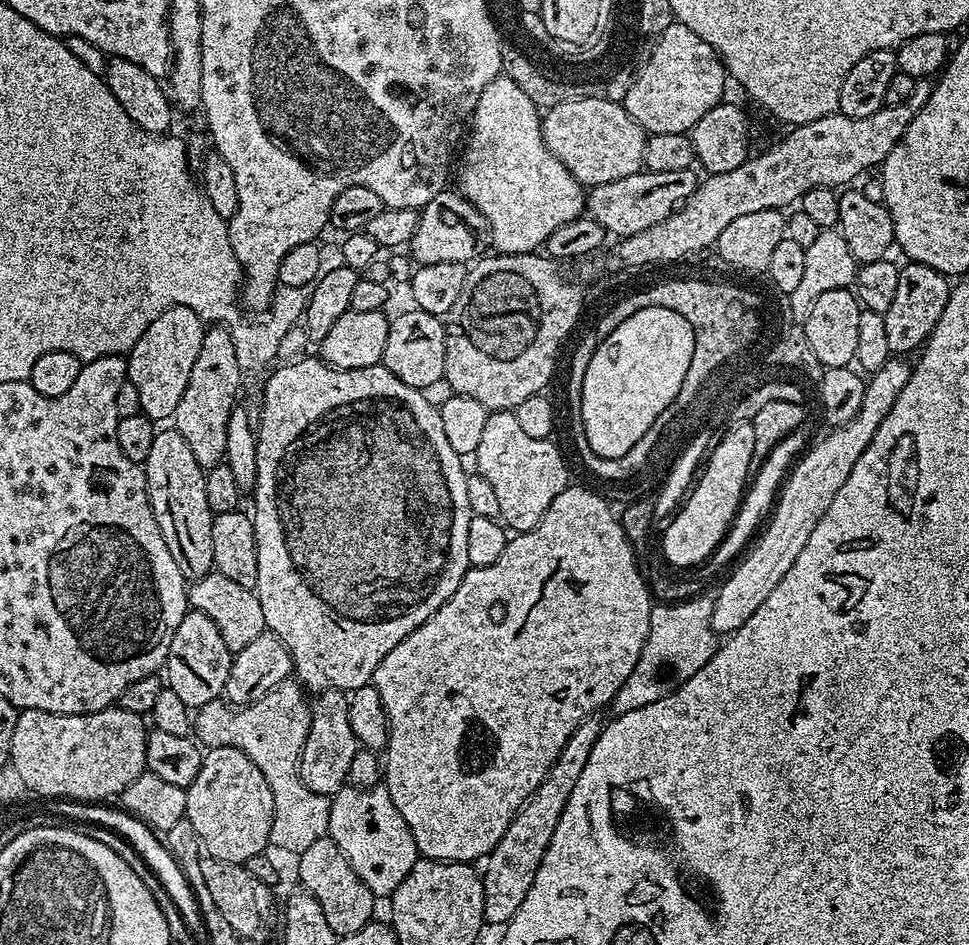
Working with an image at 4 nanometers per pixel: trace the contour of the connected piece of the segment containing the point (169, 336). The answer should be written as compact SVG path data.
M174 306L154 318L146 334L142 334L131 352L127 353L127 383L137 388L140 411L145 416L157 422L164 422L167 416L168 419L175 417L178 402L182 402L182 394L186 394L186 382L190 382L190 370L194 370L198 350L202 350L205 331L205 321L194 314L194 310Z

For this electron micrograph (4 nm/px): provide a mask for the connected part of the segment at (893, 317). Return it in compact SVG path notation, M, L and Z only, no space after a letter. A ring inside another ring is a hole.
M911 262L901 267L894 302L890 302L890 310L883 312L886 339L893 354L908 354L904 352L912 351L915 353L927 341L938 318L942 318L942 310L946 310L949 291L949 277L943 276L938 270Z

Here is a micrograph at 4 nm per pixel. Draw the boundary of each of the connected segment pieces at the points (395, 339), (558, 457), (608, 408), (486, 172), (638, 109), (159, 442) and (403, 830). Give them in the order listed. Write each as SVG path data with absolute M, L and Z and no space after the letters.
M419 310L392 316L386 334L386 350L382 361L406 386L429 390L444 380L446 366L446 324L441 317L426 314Z
M489 411L486 427L482 429L482 439L478 441L478 450L474 453L475 471L490 482L498 498L500 520L513 533L536 528L546 510L550 510L550 502L554 502L554 498L569 487L568 464L552 443L551 439L528 437L515 411Z
M662 306L638 308L599 343L578 384L584 396L584 424L588 424L588 440L592 440L596 452L620 456L652 424L652 416L682 390L694 354L694 330L674 310Z
M501 74L482 90L472 111L470 121L470 135L467 137L468 145L464 148L464 157L459 157L460 185L458 191L465 196L472 205L488 220L488 234L490 244L500 254L522 254L523 252L536 252L540 247L547 245L550 234L558 230L558 226L566 226L566 222L574 222L586 208L585 189L554 158L554 154L544 141L541 109L506 74Z
M674 22L656 37L648 59L641 64L640 73L636 75L636 81L628 87L622 103L630 118L643 126L645 133L688 134L698 122L698 118L714 110L714 106L718 106L725 99L724 80L726 81L724 62L712 49L710 42L702 42L702 38L698 38L698 34L690 30L690 26Z
M174 426L164 427L157 431L150 454L142 465L146 490L150 498L150 506L154 510L154 518L158 522L158 530L162 530L162 538L166 538L166 546L170 554L174 554L174 562L178 562L178 570L182 570L185 581L198 581L214 568L214 545L210 538L214 513L210 510L210 502L206 502L206 472L200 467L198 458L194 458L194 453L190 450L190 442L186 442L186 438L182 438L182 434Z
M345 786L331 801L328 836L373 896L391 897L417 861L418 853L410 826L406 826L402 814L398 814L387 788Z

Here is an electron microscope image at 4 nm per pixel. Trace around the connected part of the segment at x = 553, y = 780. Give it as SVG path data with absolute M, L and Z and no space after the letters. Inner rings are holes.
M596 714L587 716L574 730L574 734L570 734L566 746L562 746L562 754L558 754L554 766L550 766L538 790L534 790L532 797L521 806L514 822L510 822L506 834L502 834L500 841L488 853L488 865L484 870L482 868L485 894L482 910L489 925L509 924L514 914L518 914L530 886L534 886L534 874L550 846L550 838L554 838L554 830L562 818L562 810L566 802L570 802L570 794L574 786L578 786L578 778L586 767L586 758L590 758L590 750L594 742L598 742L600 732L604 729L605 721L599 720L598 717Z

